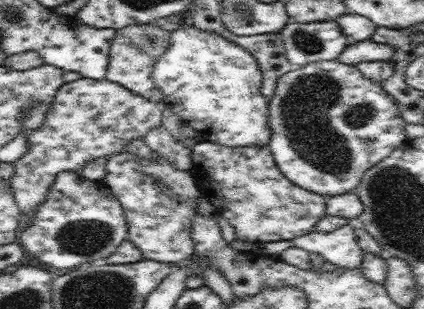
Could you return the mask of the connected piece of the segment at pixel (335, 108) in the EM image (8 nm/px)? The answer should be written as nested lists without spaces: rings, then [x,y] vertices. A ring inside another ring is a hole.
[[[338,60],[316,61],[308,63],[303,67],[293,67],[286,74],[278,78],[276,90],[269,100],[271,139],[268,147],[272,151],[272,156],[277,167],[288,178],[288,181],[306,190],[317,192],[326,198],[354,191],[360,185],[363,174],[369,168],[372,168],[372,166],[390,156],[390,153],[395,148],[398,148],[404,141],[408,140],[405,131],[406,125],[407,122],[400,114],[397,100],[393,96],[389,96],[388,92],[381,85],[381,81],[366,78],[356,65],[346,64]]]

